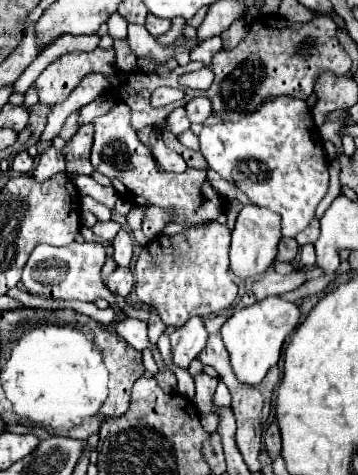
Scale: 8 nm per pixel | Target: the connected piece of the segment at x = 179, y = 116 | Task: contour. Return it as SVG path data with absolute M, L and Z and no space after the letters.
M176 108L166 119L165 125L166 129L171 131L176 137L179 137L181 133L187 131L191 124L187 118L185 108Z

